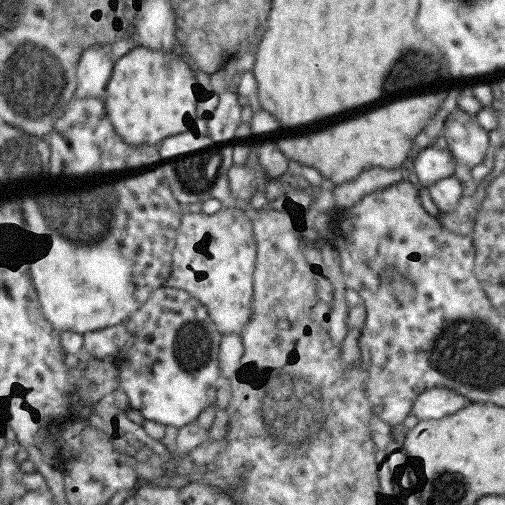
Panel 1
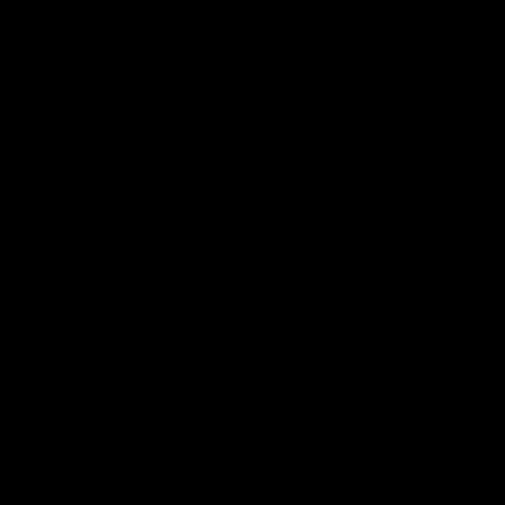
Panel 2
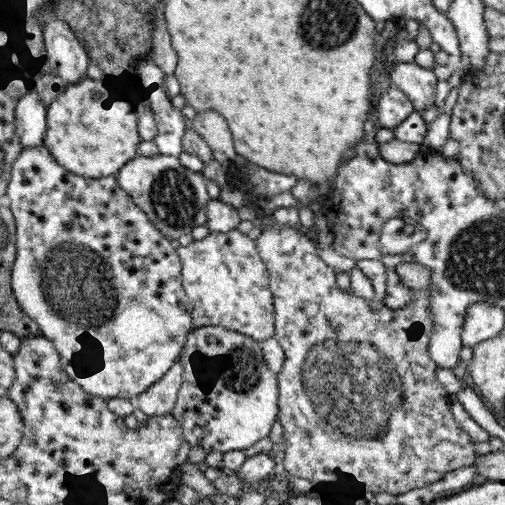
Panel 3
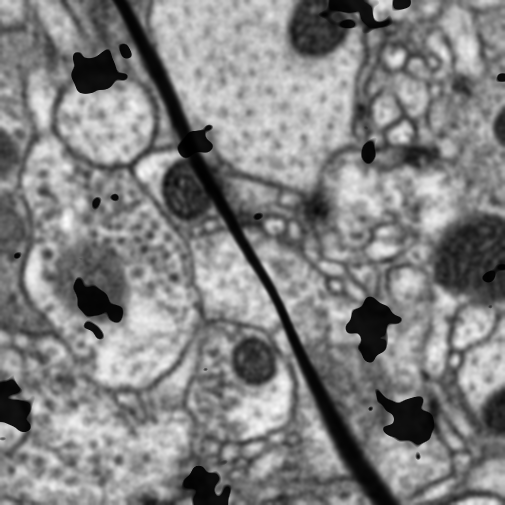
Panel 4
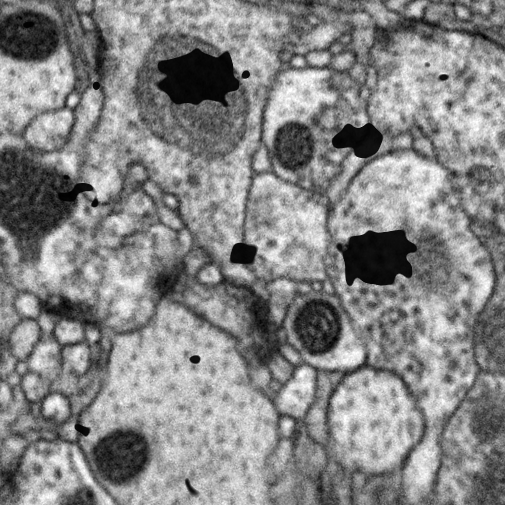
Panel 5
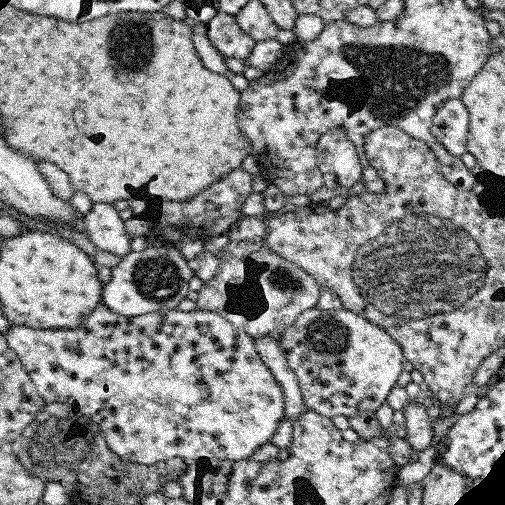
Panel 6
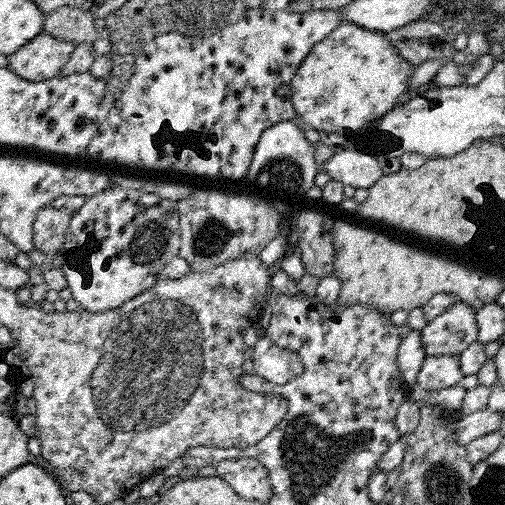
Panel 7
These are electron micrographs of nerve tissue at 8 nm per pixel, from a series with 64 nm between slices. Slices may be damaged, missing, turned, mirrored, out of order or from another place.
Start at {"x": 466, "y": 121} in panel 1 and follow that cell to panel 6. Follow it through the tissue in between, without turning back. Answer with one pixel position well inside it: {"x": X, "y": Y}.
{"x": 255, "y": 18}

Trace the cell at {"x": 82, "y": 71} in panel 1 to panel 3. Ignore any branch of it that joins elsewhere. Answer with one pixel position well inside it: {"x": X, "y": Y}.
{"x": 30, "y": 120}

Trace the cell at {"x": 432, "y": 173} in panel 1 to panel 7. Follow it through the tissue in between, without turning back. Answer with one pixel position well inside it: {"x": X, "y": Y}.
{"x": 455, "y": 330}

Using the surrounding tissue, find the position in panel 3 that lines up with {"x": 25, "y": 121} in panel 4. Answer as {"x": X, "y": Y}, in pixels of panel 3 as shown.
{"x": 15, "y": 127}

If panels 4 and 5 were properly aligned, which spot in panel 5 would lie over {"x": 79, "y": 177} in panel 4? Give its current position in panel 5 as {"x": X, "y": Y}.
{"x": 417, "y": 366}

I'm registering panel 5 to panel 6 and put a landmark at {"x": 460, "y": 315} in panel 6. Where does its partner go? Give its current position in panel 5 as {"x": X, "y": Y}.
{"x": 215, "y": 39}

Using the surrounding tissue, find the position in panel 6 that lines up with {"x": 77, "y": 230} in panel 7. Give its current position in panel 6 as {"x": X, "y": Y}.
{"x": 352, "y": 402}

